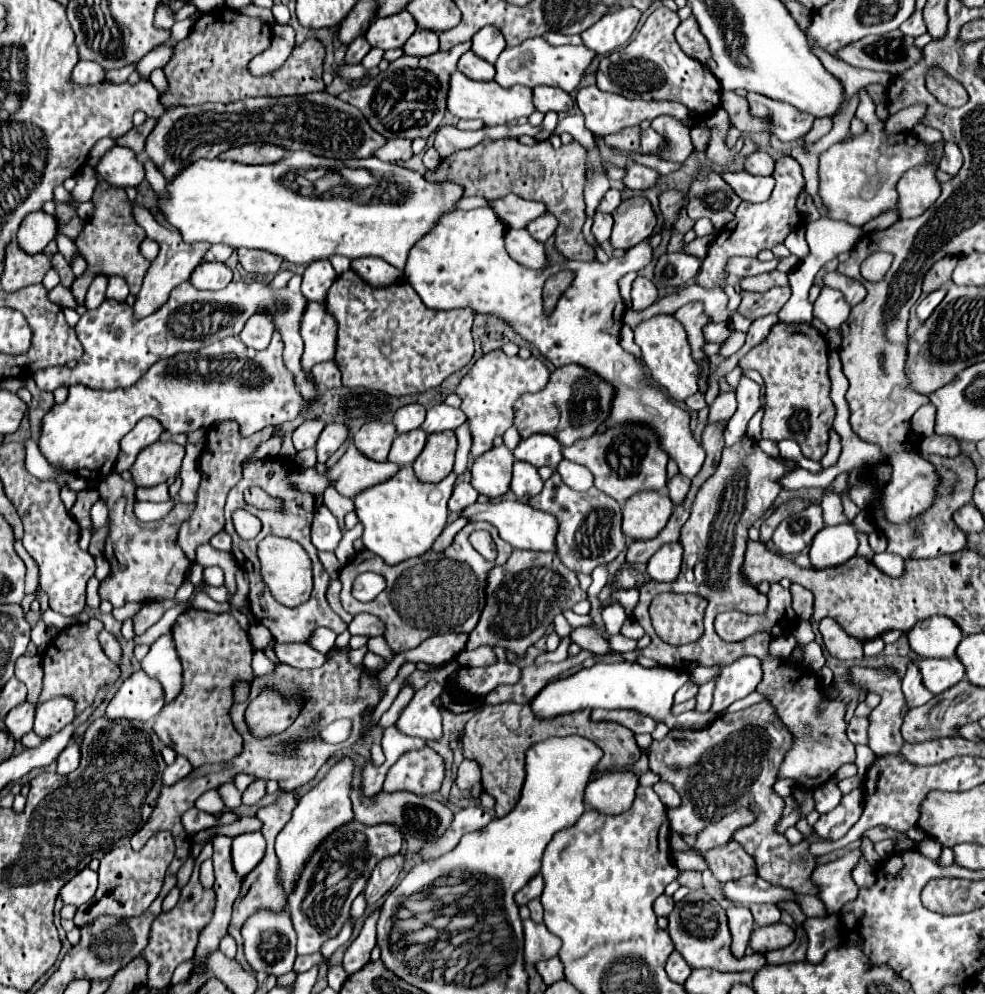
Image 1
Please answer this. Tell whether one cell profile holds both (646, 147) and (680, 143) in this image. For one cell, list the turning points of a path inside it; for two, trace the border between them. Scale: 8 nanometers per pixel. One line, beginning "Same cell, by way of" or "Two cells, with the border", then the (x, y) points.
Two cells, with the border (651, 128), (661, 135), (665, 144), (664, 148), (656, 155)

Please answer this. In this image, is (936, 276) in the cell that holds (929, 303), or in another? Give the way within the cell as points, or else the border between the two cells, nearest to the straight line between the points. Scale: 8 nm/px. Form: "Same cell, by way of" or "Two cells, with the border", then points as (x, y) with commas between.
Two cells, with the border (922, 297), (927, 296), (929, 295), (929, 293), (932, 293), (933, 291), (936, 291), (937, 289), (940, 289), (941, 287), (947, 285)

